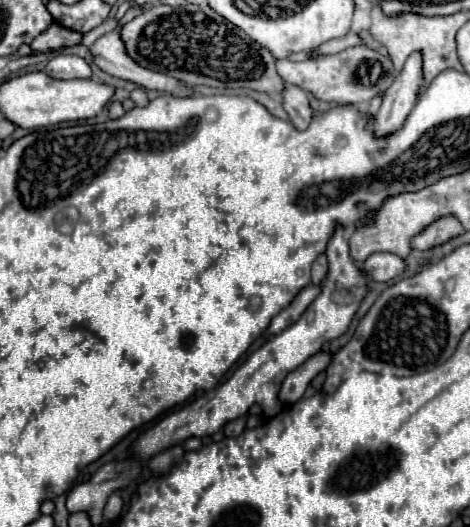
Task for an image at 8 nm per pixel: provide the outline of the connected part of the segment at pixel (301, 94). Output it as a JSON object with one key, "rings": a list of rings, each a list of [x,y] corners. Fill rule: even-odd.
{"rings":[[[286,84],[282,92],[282,104],[296,130],[306,130],[310,126],[316,110],[310,106],[310,96],[306,90]]]}

